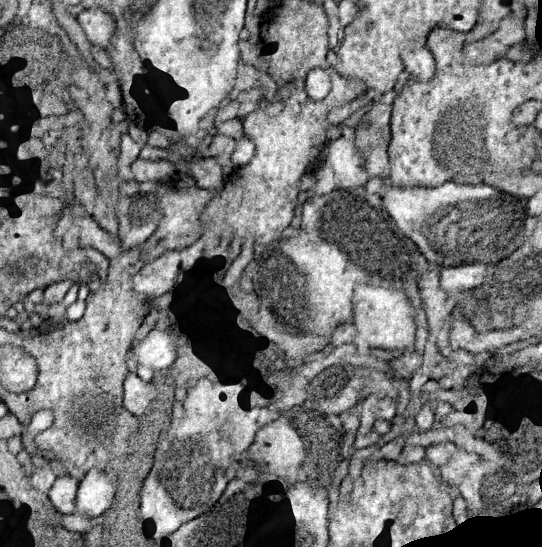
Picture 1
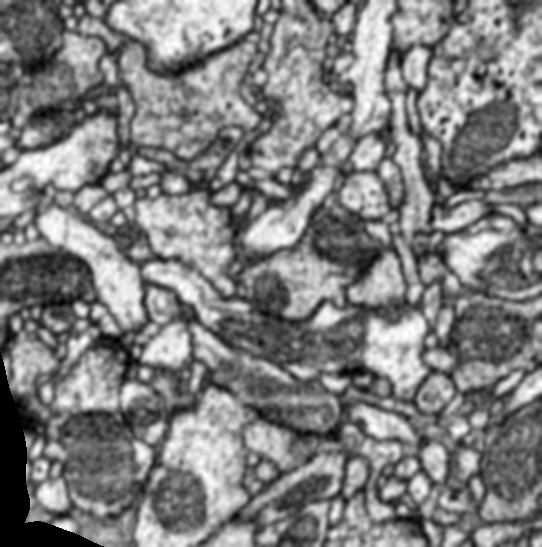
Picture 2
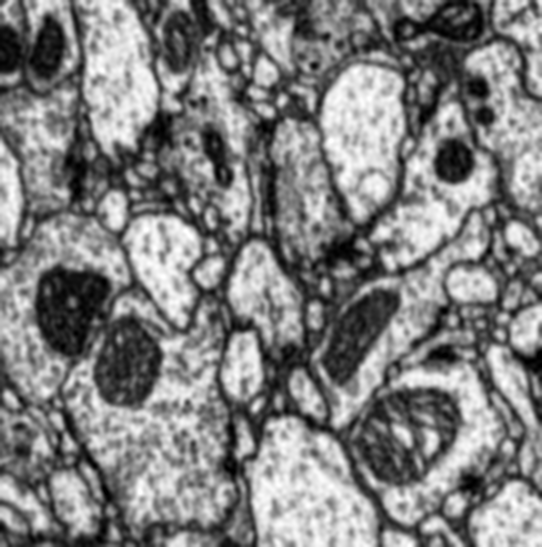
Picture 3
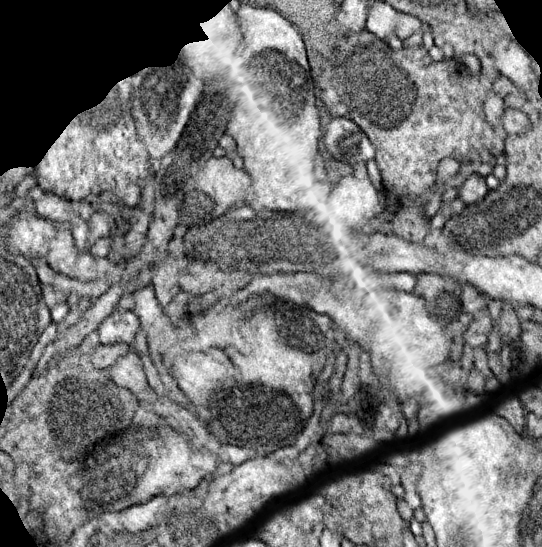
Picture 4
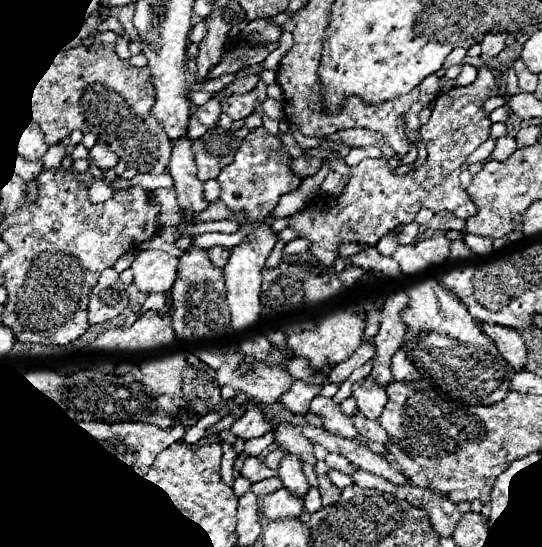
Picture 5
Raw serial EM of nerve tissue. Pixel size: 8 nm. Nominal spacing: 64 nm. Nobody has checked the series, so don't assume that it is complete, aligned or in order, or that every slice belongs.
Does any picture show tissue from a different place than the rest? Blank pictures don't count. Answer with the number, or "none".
3

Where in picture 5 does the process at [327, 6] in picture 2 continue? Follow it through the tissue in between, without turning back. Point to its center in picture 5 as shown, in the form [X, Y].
[527, 83]

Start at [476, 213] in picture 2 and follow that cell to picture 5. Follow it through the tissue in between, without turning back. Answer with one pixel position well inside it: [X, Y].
[511, 345]

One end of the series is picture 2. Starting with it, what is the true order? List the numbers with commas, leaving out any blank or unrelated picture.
2, 4, 5, 1

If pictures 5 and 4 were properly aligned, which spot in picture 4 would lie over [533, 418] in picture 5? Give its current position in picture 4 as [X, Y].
[54, 512]

